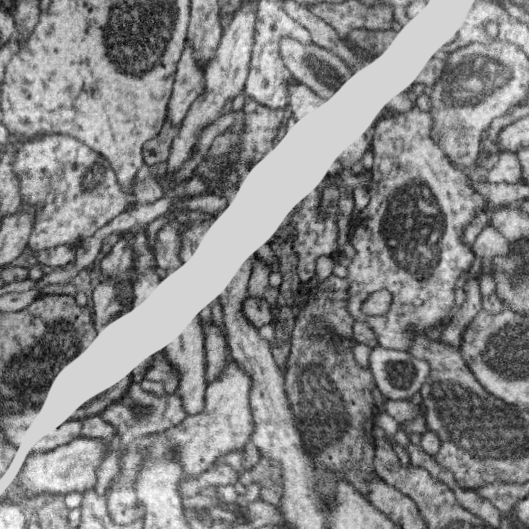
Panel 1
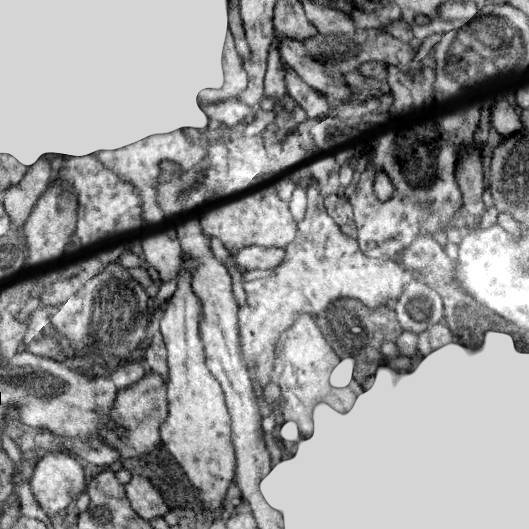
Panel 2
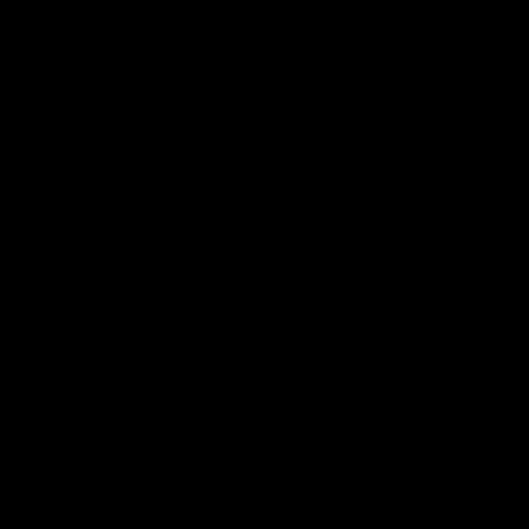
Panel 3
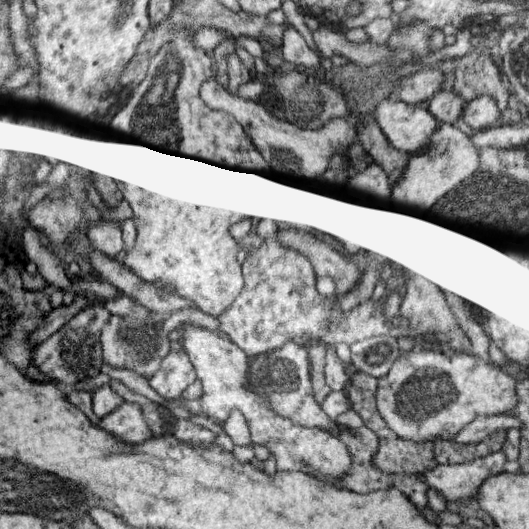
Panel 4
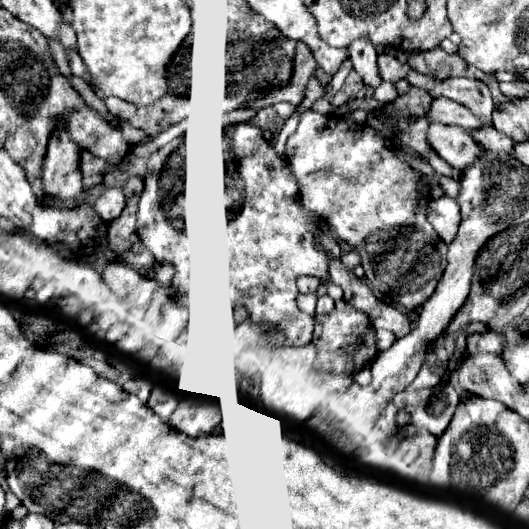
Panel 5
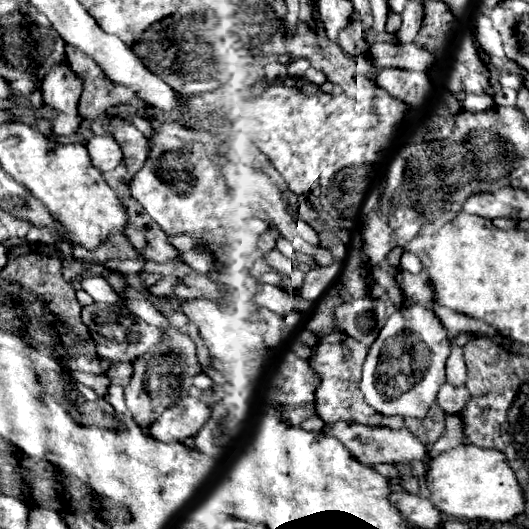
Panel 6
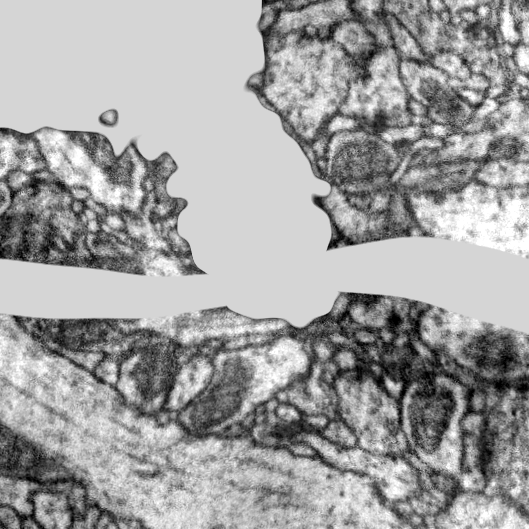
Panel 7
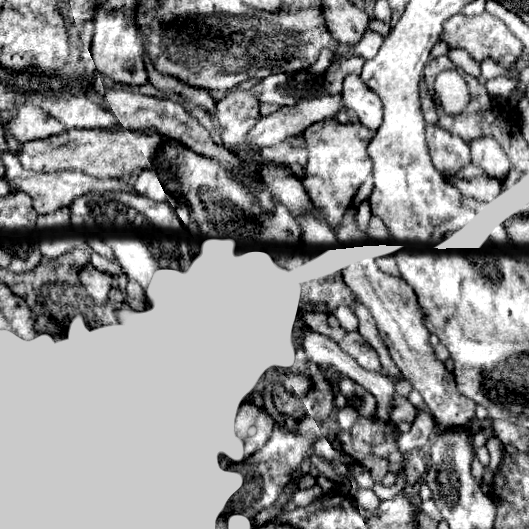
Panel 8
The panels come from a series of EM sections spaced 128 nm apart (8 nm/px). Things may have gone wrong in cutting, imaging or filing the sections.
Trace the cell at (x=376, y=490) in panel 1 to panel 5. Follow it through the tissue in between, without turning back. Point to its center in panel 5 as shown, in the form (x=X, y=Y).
(x=346, y=439)

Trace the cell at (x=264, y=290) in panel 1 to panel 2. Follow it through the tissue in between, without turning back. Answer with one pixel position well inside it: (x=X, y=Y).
(x=323, y=266)

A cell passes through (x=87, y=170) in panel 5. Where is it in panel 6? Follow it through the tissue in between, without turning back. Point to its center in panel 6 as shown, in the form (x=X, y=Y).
(x=100, y=93)

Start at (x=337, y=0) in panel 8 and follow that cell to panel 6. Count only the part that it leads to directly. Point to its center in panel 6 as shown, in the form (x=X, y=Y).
(x=354, y=39)

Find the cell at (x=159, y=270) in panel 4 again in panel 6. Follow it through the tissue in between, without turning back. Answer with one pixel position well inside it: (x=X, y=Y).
(x=181, y=187)

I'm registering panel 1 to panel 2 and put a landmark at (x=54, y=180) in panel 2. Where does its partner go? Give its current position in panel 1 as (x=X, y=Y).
(x=40, y=153)

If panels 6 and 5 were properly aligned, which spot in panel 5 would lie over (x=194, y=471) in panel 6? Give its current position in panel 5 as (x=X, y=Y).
(x=219, y=458)

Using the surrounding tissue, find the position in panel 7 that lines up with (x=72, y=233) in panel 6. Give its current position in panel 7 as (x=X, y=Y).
(x=81, y=171)

